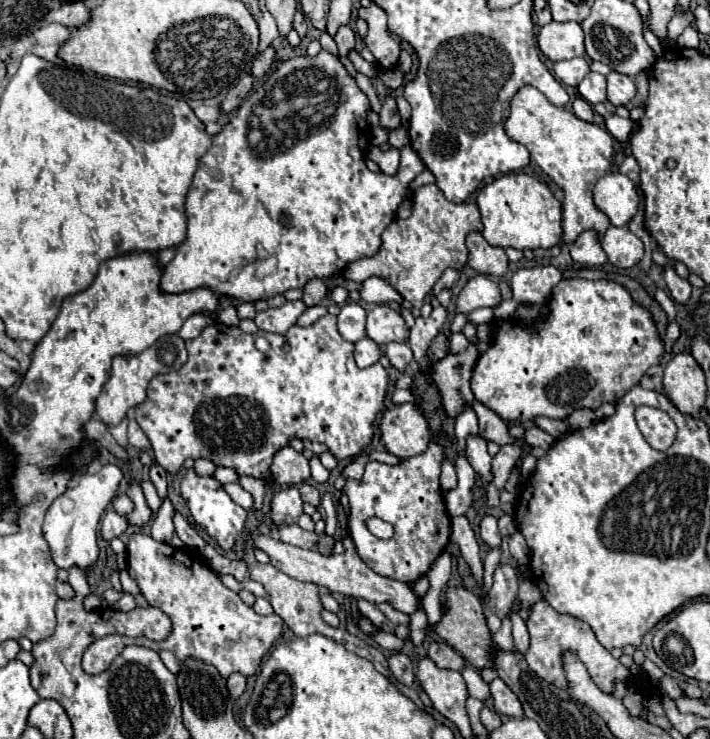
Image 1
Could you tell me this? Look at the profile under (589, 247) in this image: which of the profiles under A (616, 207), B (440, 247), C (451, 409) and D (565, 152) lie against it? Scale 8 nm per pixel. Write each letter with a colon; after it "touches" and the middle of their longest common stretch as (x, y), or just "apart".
A: apart
B: apart
C: apart
D: touches (587, 230)

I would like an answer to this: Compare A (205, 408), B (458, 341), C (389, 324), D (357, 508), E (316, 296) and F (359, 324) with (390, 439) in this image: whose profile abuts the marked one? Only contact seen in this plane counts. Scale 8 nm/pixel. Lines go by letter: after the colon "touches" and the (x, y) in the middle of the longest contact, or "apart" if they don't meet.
A: touches (377, 418)
B: apart
C: apart
D: touches (419, 453)
E: apart
F: apart

